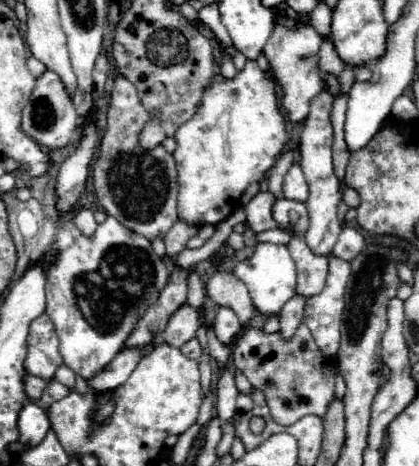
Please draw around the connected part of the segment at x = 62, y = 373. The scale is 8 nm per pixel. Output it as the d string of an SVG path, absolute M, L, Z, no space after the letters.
M61 365L61 367L55 371L55 379L57 379L59 383L63 383L65 387L75 387L75 373L73 373L69 367L65 367L65 365Z

